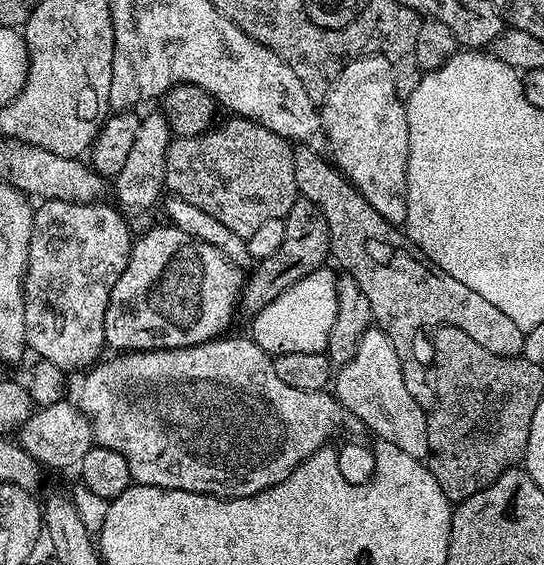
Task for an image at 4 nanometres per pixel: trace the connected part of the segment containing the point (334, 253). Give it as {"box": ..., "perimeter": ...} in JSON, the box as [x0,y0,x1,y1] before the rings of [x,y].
{"box":[293,144,525,364],"perimeter":[[[307,144],[294,147],[293,176],[299,193],[321,208],[325,224],[329,224],[330,257],[336,258],[345,273],[357,280],[361,292],[369,299],[374,325],[389,336],[403,363],[411,364],[414,360],[411,349],[415,346],[415,333],[426,326],[461,328],[461,332],[473,336],[481,348],[489,348],[489,352],[497,352],[497,356],[518,358],[522,355],[525,335],[522,328],[513,324],[501,308],[485,300],[485,296],[473,292],[473,288],[465,288],[461,280],[453,280],[453,276],[434,266],[400,227],[387,222],[385,216],[361,196],[338,166],[328,159],[327,163],[317,151],[303,145]]]}

